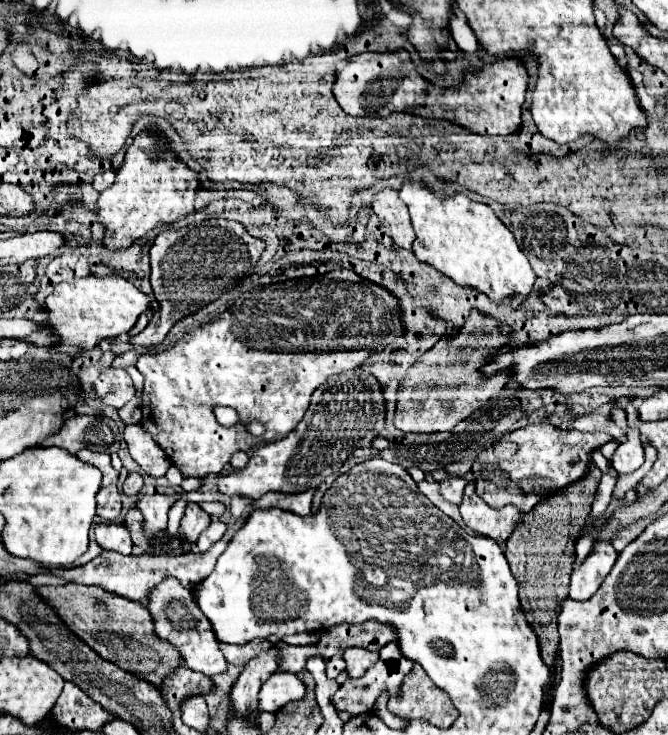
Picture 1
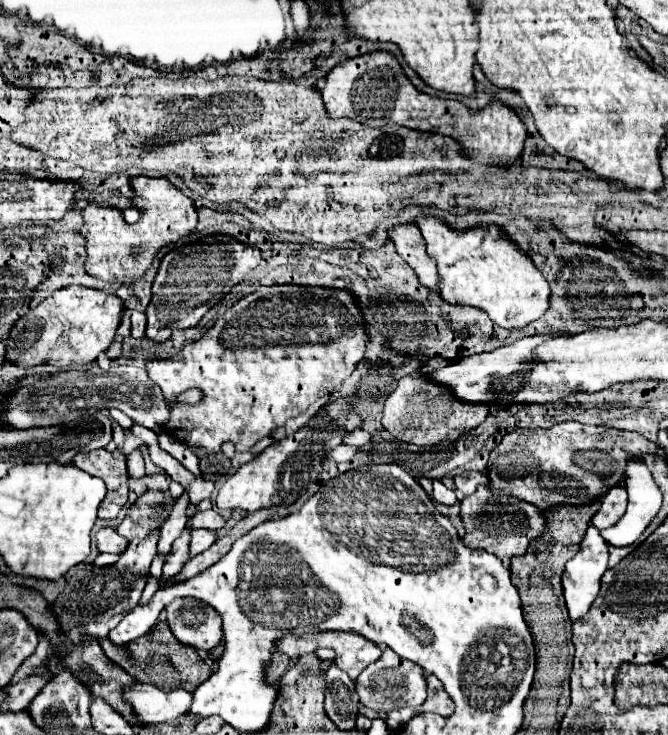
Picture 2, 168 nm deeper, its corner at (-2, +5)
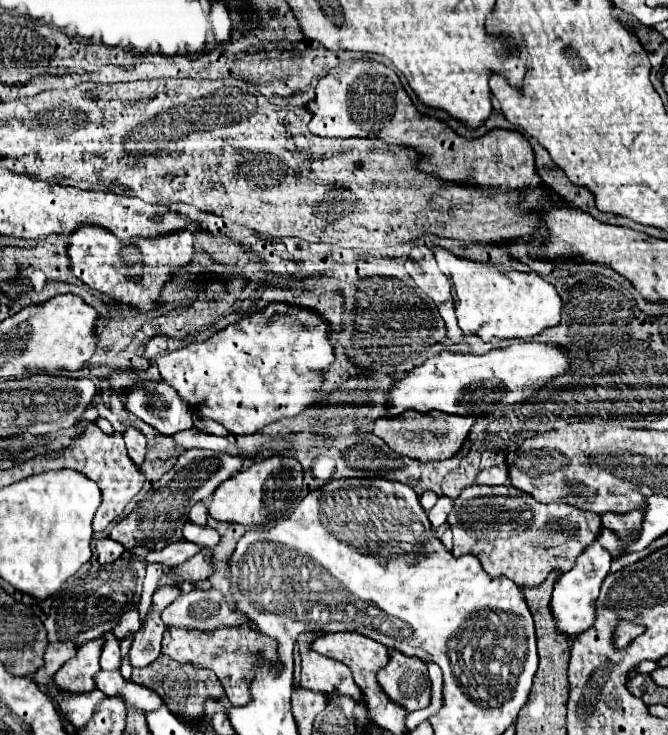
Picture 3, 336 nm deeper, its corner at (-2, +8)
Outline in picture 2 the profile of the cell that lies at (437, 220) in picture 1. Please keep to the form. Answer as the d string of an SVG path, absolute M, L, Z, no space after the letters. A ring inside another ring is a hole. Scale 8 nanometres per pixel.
M419 217L417 227L421 229L427 241L427 253L437 261L437 271L441 273L441 297L449 305L483 309L485 313L489 313L489 319L503 329L523 329L529 323L537 321L549 309L551 289L547 279L533 265L533 261L521 251L521 247L501 237L501 231L497 227L455 231L435 217Z

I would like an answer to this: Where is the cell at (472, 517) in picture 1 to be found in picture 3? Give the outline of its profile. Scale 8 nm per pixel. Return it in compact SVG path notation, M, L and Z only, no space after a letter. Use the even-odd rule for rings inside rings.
M479 484L465 488L457 496L455 508L447 520L453 530L453 550L451 552L455 556L471 552L471 554L479 556L485 572L489 572L491 576L503 574L503 576L511 578L517 586L537 586L547 578L547 574L551 570L559 568L561 572L565 572L567 568L571 568L575 564L575 558L579 556L579 552L583 552L583 548L596 539L599 526L601 526L599 516L593 512L577 510L563 502L541 504L533 496L523 494L511 486L479 486Z

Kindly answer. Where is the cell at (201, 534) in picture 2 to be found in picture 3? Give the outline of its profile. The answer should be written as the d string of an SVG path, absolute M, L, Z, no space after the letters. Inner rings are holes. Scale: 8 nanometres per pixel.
M189 540L171 542L163 550L153 550L151 554L147 554L145 562L161 562L163 566L177 566L177 564L187 562L191 556L195 556L201 550L203 550L203 546L189 542Z

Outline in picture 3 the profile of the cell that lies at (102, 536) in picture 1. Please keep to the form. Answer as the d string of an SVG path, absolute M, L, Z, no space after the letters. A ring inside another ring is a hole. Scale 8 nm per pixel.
M101 538L101 540L97 540L95 548L97 548L97 554L99 554L99 562L101 564L113 562L119 556L123 556L123 552L125 552L125 546L121 546L119 542L115 542L113 538Z

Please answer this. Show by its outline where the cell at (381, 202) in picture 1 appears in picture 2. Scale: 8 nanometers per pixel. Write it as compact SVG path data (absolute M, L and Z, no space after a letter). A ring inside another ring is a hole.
M399 225L389 233L397 247L397 253L415 271L419 283L439 293L439 273L437 273L435 261L425 251L425 239L421 237L421 231L417 229L417 225Z

